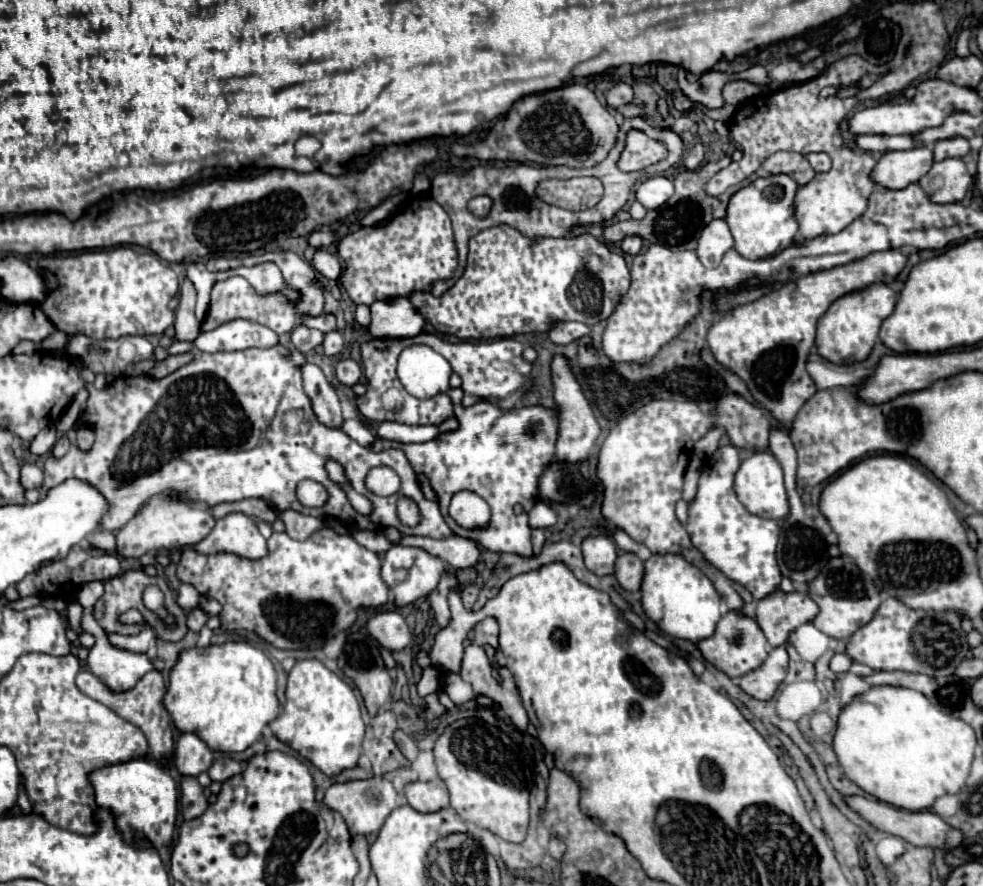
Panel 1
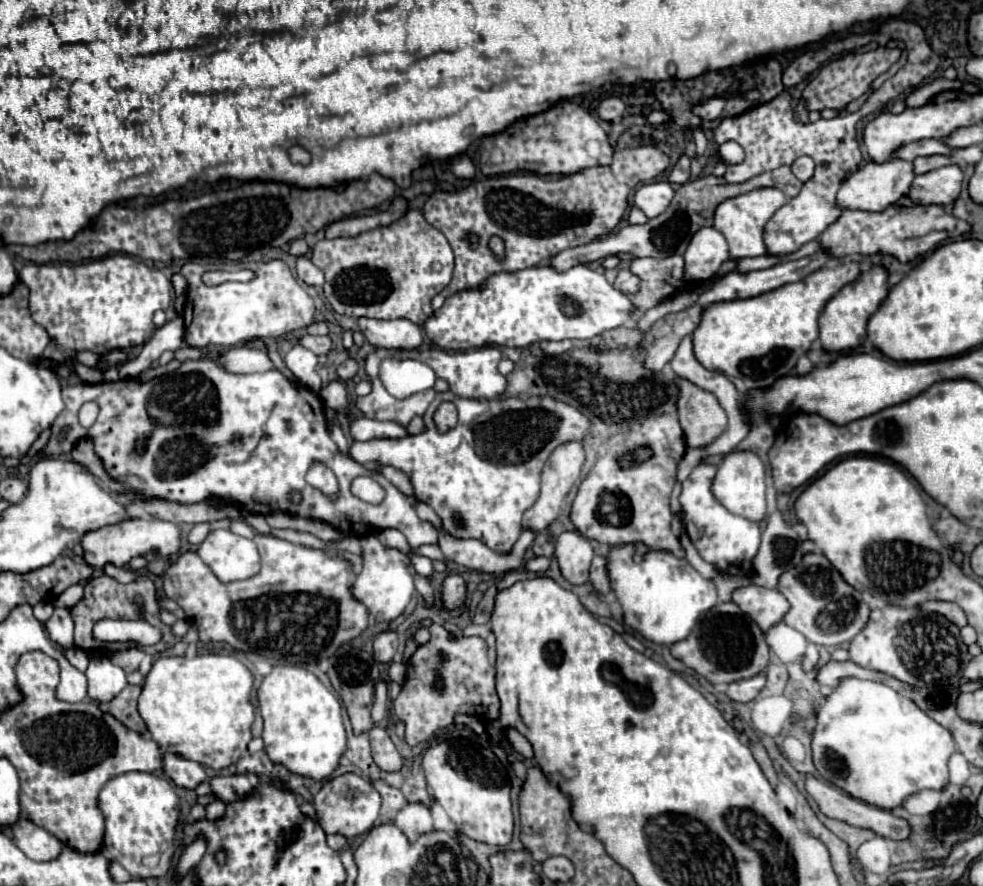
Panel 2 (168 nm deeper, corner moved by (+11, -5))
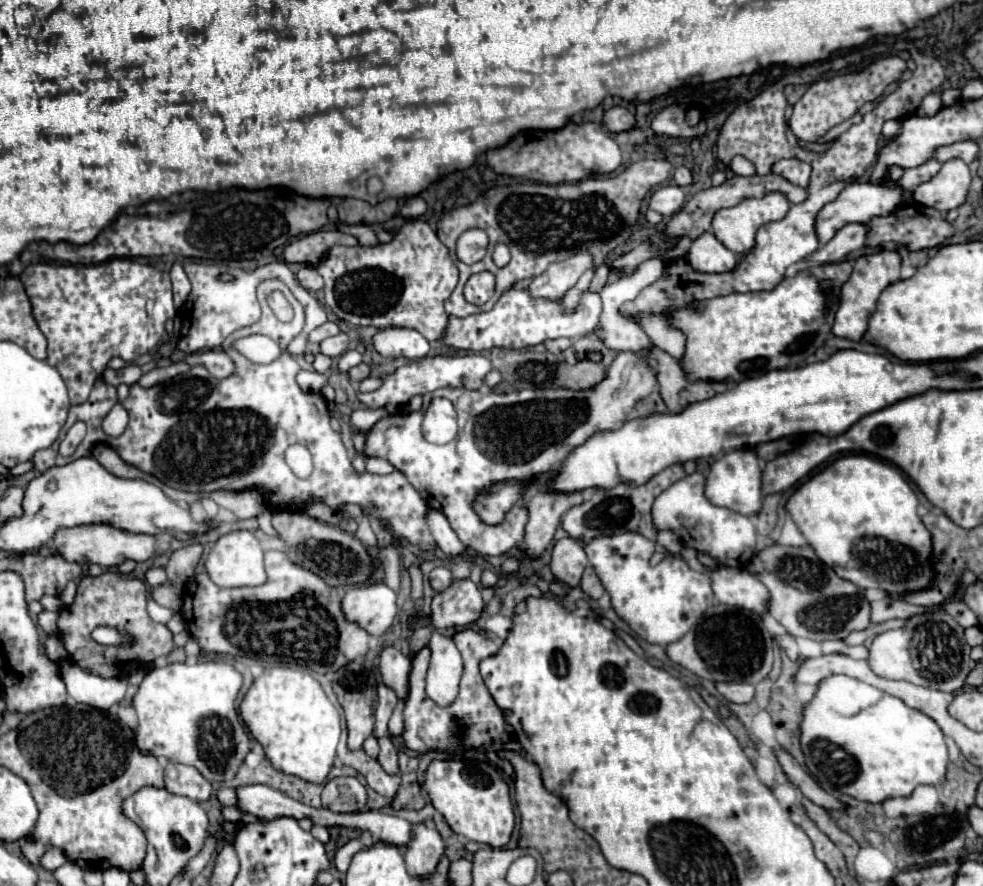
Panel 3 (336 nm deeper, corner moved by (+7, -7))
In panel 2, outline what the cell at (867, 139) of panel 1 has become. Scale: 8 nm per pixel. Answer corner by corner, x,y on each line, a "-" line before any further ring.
917,140
911,142
907,146
903,146
901,150
897,150
897,156
903,160
915,160
919,156
931,156
931,154
943,154
943,156
951,156
953,148
947,146
943,140

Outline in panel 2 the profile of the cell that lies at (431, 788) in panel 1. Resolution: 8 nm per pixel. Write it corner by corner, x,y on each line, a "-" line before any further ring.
405,804
395,818
395,826
403,830
403,834
409,838
409,842
415,842
419,836
433,830
433,818
431,810
423,804

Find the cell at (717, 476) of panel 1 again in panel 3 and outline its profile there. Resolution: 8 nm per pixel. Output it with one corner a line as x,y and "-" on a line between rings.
693,472
683,480
675,482
661,496
657,496
653,504
653,522
659,530
671,528
685,542
685,546
691,546
697,552
709,554
715,562
723,566
741,568
741,556
745,554
747,548
753,548
757,542
755,524
751,518
743,514
713,506
705,498
705,480
707,478
701,472

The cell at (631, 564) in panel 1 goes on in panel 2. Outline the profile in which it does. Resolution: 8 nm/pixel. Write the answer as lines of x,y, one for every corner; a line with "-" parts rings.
595,556
593,562
591,562
591,568
589,568
589,580
593,584
593,588
601,594
607,594
611,592
611,584
609,584
609,574
605,570
605,558
603,556

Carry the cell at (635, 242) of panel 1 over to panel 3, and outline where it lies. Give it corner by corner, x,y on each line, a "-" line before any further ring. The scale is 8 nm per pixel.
603,264
603,266
599,266
599,268
595,270
595,276
593,276
593,280
591,280
591,288
589,288
589,290
599,292
599,290
607,284
607,278
609,278
609,266

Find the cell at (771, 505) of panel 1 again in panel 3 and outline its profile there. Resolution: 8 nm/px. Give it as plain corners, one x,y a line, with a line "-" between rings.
735,450
715,460
707,476
705,496
715,506
729,508
743,516
757,516
763,508
763,498
765,498
761,492
761,466
757,454
753,450

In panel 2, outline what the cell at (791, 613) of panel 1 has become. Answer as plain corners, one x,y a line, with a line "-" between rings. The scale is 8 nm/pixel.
755,584
735,588
731,594
731,602
735,602
745,614
749,614
763,632
781,622
785,610
789,610
789,602
785,602
785,596
781,592

